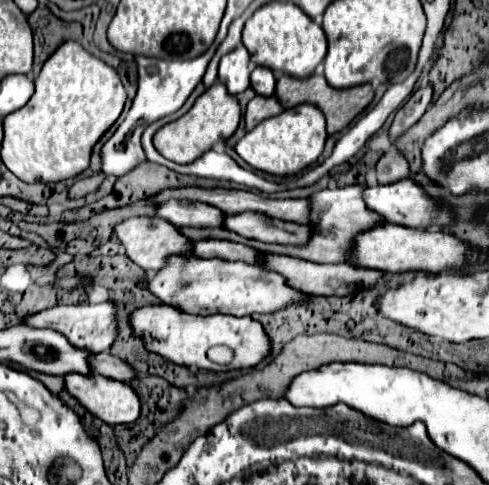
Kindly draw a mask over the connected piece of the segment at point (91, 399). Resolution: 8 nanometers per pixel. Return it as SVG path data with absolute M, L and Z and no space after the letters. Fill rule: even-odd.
M77 372L67 374L63 380L65 380L65 390L71 396L75 396L93 416L101 418L103 422L115 426L115 424L135 422L139 418L141 404L139 404L139 398L129 384L119 382L119 380L109 380L109 378L97 376L97 374L77 374Z

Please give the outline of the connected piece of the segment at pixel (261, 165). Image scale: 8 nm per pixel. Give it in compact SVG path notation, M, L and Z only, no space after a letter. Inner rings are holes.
M301 104L289 110L283 110L279 116L273 116L261 122L257 128L247 132L235 146L237 154L253 168L273 174L273 176L293 176L317 162L327 140L325 116L317 106Z

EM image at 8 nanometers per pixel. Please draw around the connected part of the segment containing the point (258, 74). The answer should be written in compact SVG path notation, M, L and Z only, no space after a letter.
M255 68L251 72L251 88L259 94L259 96L273 96L273 72L269 72L269 68Z

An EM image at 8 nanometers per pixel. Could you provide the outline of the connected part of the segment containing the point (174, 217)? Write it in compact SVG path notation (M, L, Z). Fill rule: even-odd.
M169 200L159 206L159 216L169 220L171 224L183 228L183 226L195 226L195 228L207 228L207 226L223 226L225 212L221 212L215 206L203 204L203 202L189 202L189 200Z

